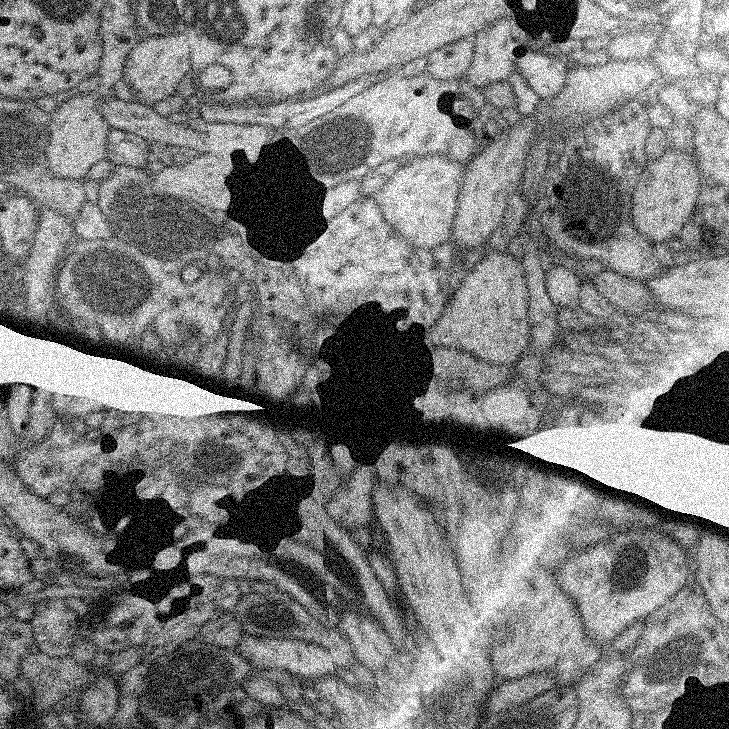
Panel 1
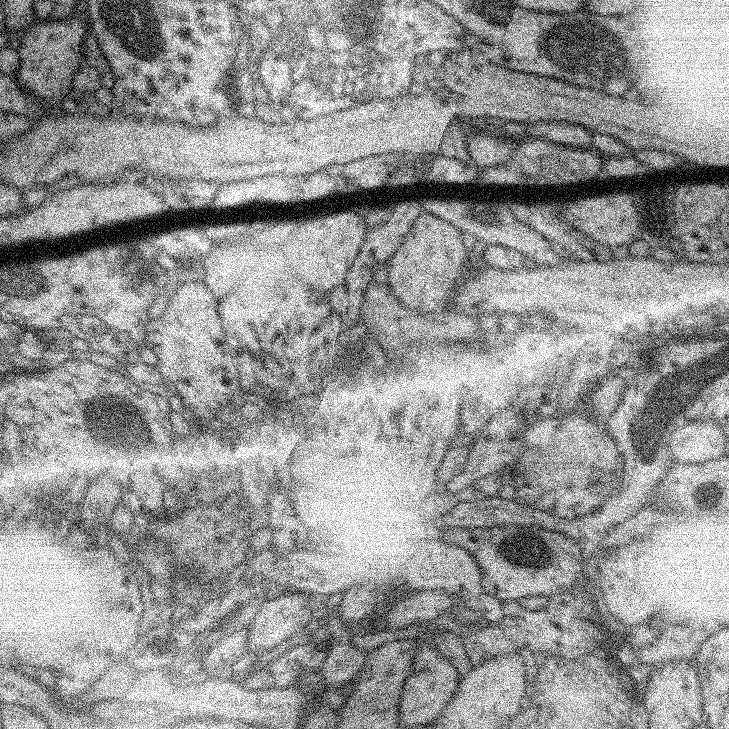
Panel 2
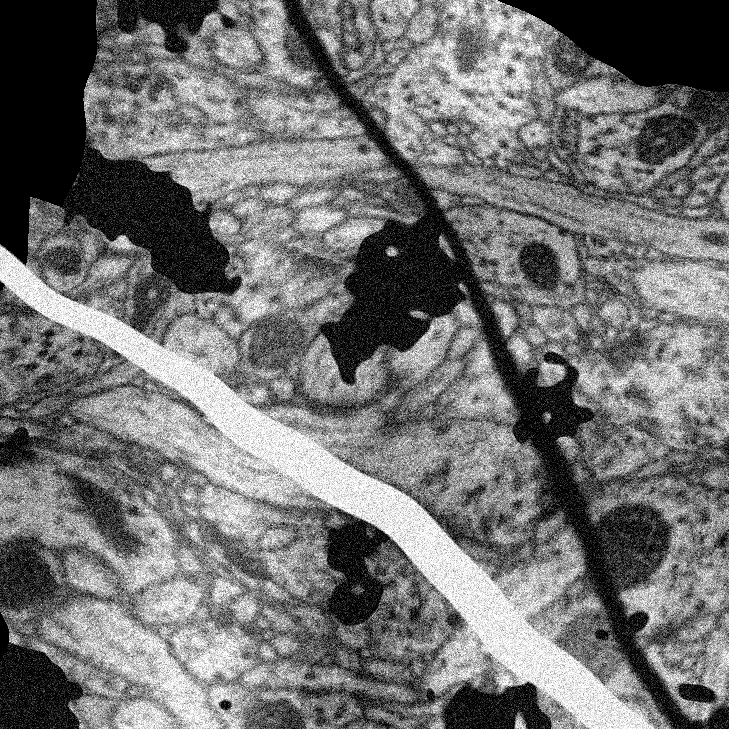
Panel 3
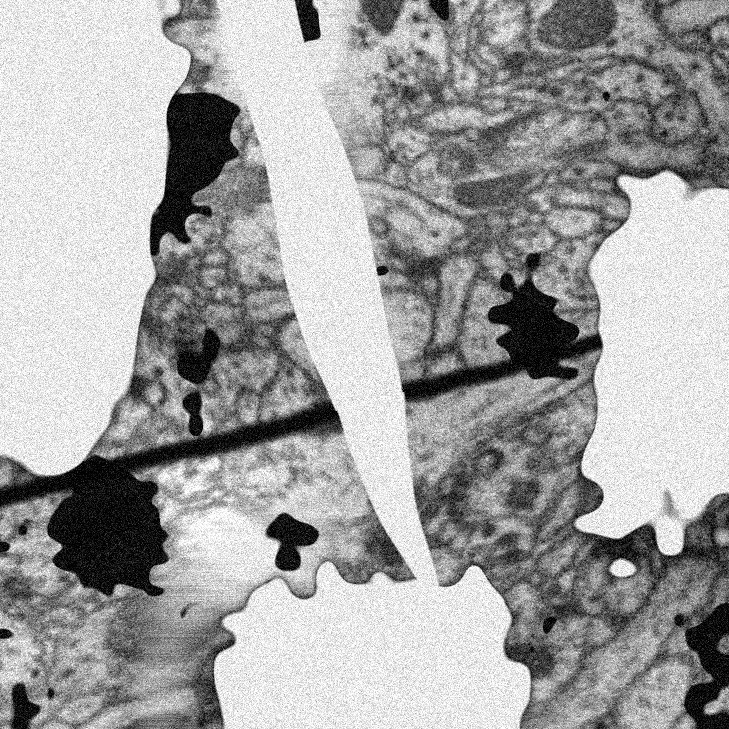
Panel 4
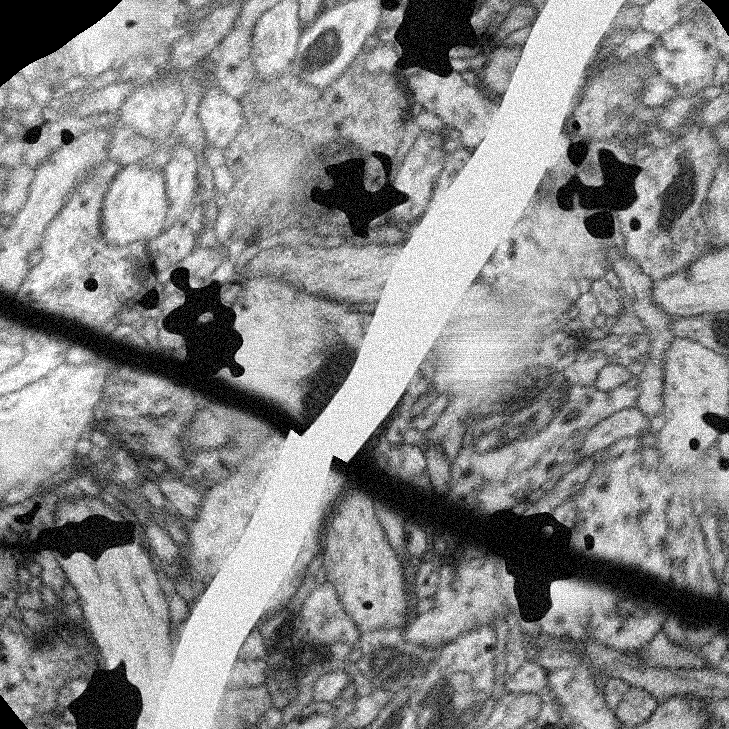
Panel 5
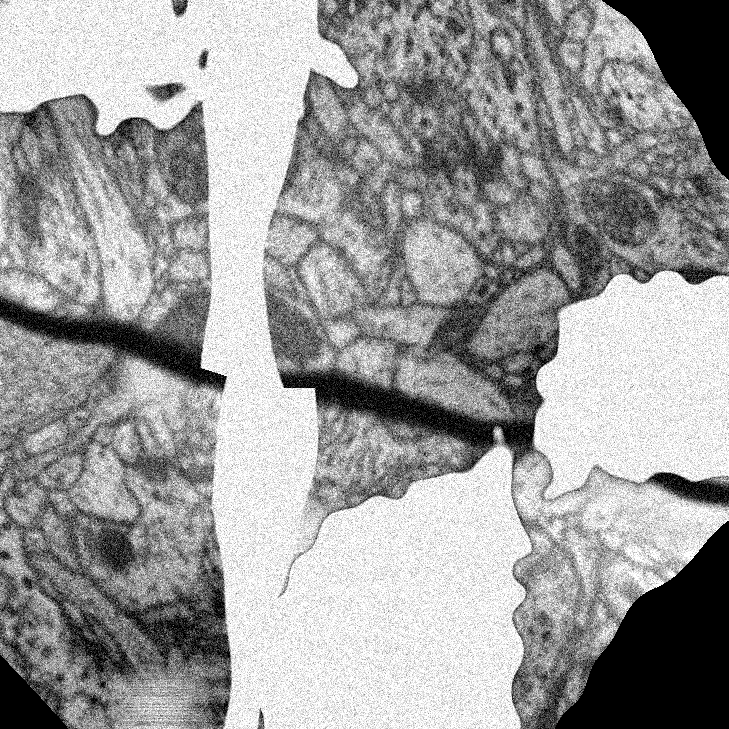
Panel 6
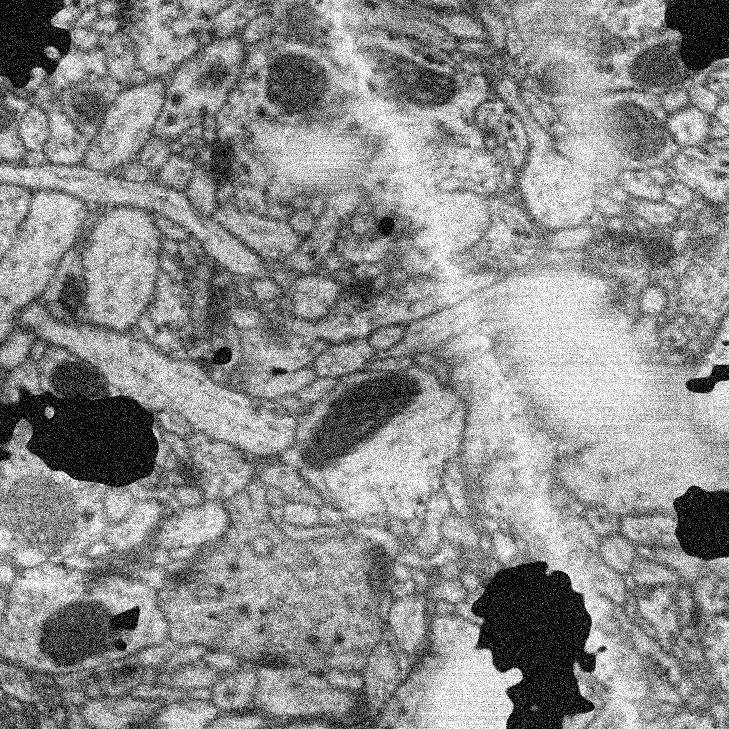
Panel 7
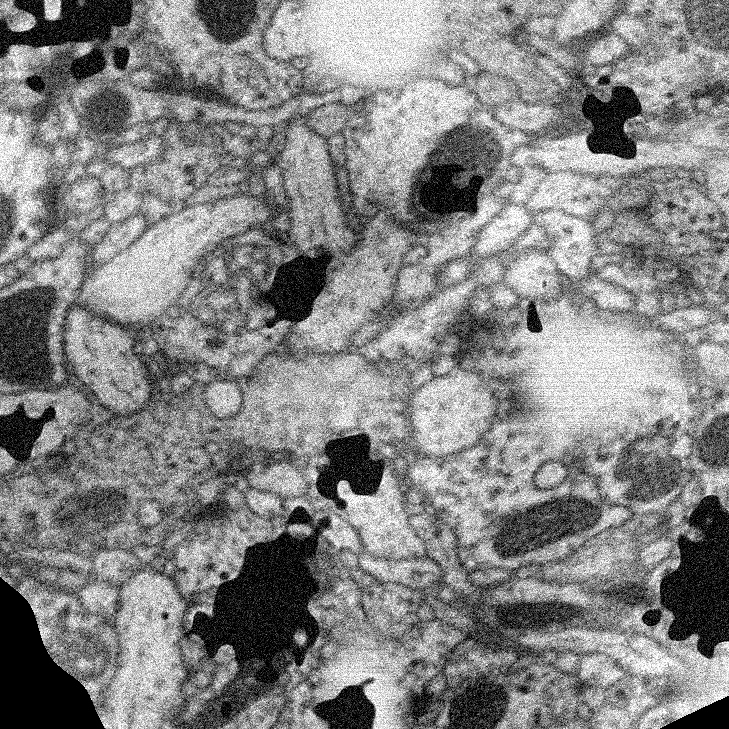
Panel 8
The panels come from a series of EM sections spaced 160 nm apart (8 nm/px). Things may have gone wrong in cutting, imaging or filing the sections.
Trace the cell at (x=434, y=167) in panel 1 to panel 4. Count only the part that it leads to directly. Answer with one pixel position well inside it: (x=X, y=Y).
(x=394, y=326)

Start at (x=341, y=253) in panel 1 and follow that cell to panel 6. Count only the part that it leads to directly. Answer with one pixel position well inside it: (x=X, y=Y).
(x=328, y=282)

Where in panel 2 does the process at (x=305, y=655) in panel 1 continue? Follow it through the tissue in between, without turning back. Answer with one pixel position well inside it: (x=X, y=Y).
(x=148, y=688)

